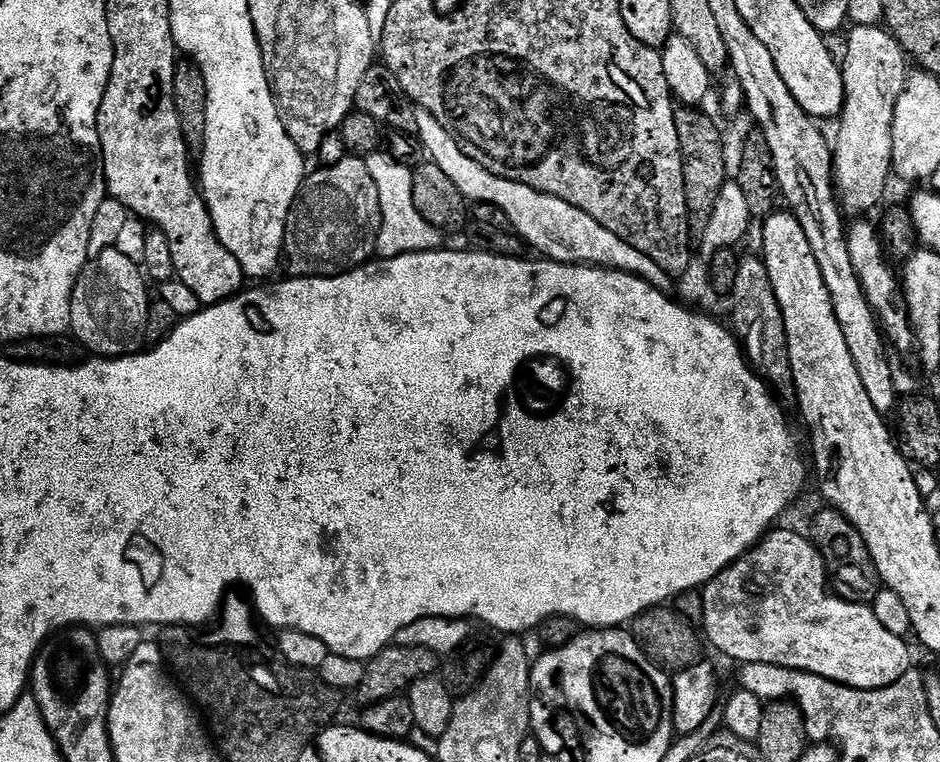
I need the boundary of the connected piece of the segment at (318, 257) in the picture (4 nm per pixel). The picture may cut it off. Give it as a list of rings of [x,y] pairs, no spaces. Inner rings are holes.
[[[351,154],[345,155],[342,162],[337,164],[329,164],[327,166],[317,167],[317,172],[307,177],[304,184],[300,187],[300,193],[296,196],[296,200],[292,204],[292,208],[288,212],[288,220],[284,223],[284,251],[283,259],[288,264],[287,275],[293,276],[337,276],[343,272],[349,272],[355,268],[361,268],[363,264],[369,263],[373,259],[376,252],[376,235],[380,233],[380,199],[378,198],[378,190],[374,186],[374,178],[370,178],[370,170],[367,163],[361,157]]]

